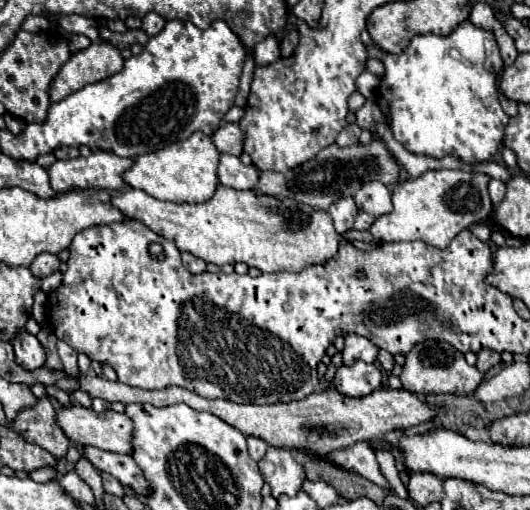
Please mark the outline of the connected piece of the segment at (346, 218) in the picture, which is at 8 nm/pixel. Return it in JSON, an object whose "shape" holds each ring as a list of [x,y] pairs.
{"shape":[[[342,197],[342,199],[334,201],[328,207],[328,213],[332,215],[332,221],[334,221],[336,231],[342,235],[342,233],[354,229],[354,219],[356,219],[358,207],[356,207],[356,203],[354,203],[352,197]]]}

